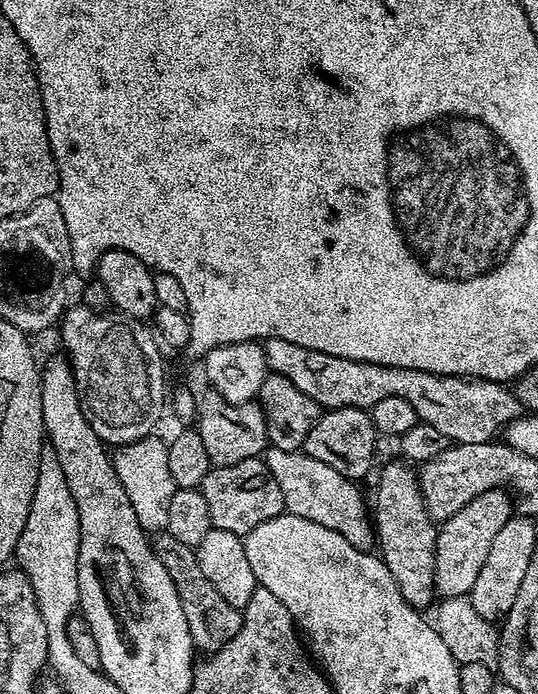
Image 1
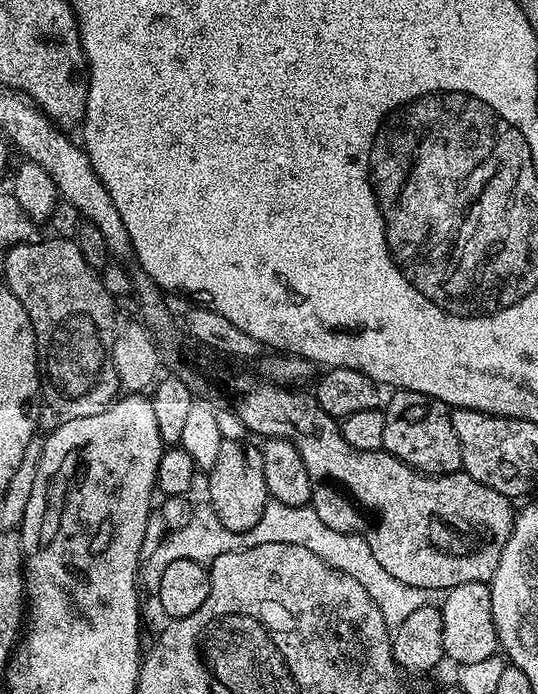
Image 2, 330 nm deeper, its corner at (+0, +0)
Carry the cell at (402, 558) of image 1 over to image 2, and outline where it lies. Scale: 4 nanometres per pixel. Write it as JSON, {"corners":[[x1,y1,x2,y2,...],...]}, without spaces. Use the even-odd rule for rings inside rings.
{"corners":[[396,390,391,395,389,400,387,397,386,407,383,409,386,418,386,438,383,451,389,452,394,458,398,458,403,464,409,464,411,468,416,468,419,472,443,474,461,471,462,450,458,434,455,433,454,426,451,425,452,413,448,405,443,404,438,398,430,398,426,394,418,394,417,392]]}

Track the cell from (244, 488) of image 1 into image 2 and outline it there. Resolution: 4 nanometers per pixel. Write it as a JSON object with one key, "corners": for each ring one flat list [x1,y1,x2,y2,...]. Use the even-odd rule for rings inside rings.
{"corners":[[224,440,218,446,218,462,207,473,207,503,218,514,222,526,226,530,245,532,250,530,262,518,262,510,269,502,266,490,266,474,262,470,262,454,257,445,248,444,244,440]]}

